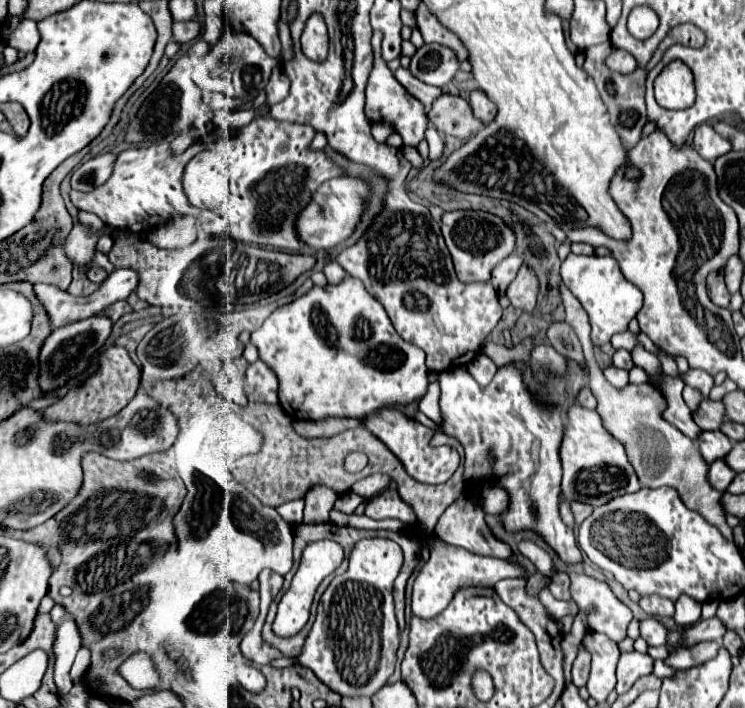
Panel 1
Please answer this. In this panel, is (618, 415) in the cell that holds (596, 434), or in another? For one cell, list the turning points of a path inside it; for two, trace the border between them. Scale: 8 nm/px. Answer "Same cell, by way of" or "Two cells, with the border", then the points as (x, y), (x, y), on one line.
Two cells, with the border (596, 409), (603, 419), (603, 426), (619, 442), (623, 443), (627, 458), (635, 469), (642, 487)

